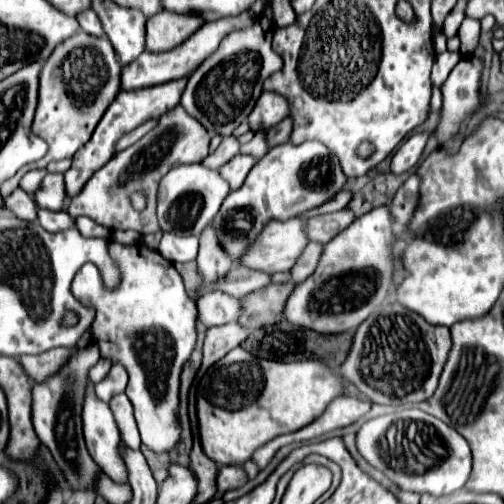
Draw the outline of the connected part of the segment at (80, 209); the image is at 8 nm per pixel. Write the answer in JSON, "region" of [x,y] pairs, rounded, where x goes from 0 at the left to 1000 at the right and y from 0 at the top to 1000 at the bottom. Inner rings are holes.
{"region":[[[353,208],[329,228],[321,228],[310,252],[294,260],[274,284],[238,300],[202,335],[194,335],[163,371],[163,379],[139,399],[135,423],[143,431],[171,427],[190,442],[210,446],[214,454],[266,454],[282,466],[310,462],[317,454],[310,438],[310,375],[317,355],[349,327],[397,323],[413,308],[413,288],[417,288],[413,260],[397,248],[397,240],[373,232],[361,208]],[[266,379],[282,379],[290,387],[286,419],[266,419],[258,403],[258,387]]]}

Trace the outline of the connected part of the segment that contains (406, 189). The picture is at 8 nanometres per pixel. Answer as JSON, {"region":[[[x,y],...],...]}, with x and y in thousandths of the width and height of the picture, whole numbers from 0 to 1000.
{"region":[[[813,347],[802,359],[802,367],[786,379],[774,403],[782,446],[802,446],[802,438],[810,438],[813,427],[821,423],[817,415],[825,415],[825,403],[829,403],[829,367],[833,367],[833,355],[825,347]]]}

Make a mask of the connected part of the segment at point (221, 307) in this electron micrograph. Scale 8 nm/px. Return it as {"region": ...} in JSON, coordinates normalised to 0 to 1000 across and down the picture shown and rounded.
{"region":[[[429,577],[397,589],[389,597],[389,613],[393,613],[393,637],[409,649],[425,649],[468,637],[480,621],[480,597]]]}

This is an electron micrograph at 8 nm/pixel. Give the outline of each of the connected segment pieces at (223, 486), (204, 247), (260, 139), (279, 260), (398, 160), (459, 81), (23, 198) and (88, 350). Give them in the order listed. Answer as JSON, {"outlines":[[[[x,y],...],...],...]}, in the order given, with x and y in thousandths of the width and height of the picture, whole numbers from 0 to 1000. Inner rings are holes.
{"outlines":[[[[460,923],[437,927],[433,931],[433,942],[429,942],[429,970],[437,978],[448,978],[456,970],[480,966],[488,954],[492,950],[488,950],[488,938],[484,938],[480,927],[460,927]]],[[[413,446],[397,466],[397,498],[389,518],[405,565],[421,565],[460,530],[460,514],[444,502],[444,494],[437,494],[437,478],[429,478],[429,454],[421,446]]],[[[512,260],[496,284],[480,288],[480,292],[476,292],[476,304],[508,312],[508,319],[520,315],[520,312],[532,304],[532,288],[528,288],[528,280],[524,280],[524,260]]],[[[583,431],[571,438],[536,438],[508,470],[500,494],[476,510],[472,526],[524,538],[532,546],[552,538],[575,538],[599,494],[611,486],[603,462],[607,435]]],[[[825,264],[810,280],[802,280],[798,292],[778,312],[774,339],[782,347],[794,347],[794,343],[813,339],[829,323],[829,315],[837,308],[837,296],[845,288],[845,276],[849,276],[849,264]]],[[[917,113],[909,129],[897,137],[893,153],[877,169],[877,188],[881,188],[881,208],[877,208],[877,240],[865,252],[865,268],[873,284],[885,284],[913,252],[913,244],[925,236],[929,224],[937,224],[952,204],[952,145],[956,145],[956,121],[948,113]]],[[[32,375],[16,391],[8,391],[8,415],[16,415],[24,427],[32,427],[40,435],[52,435],[52,438],[67,438],[71,419],[75,419],[63,387],[48,383],[44,375]]],[[[179,681],[175,688],[151,688],[147,704],[111,740],[103,740],[83,760],[67,760],[67,768],[63,768],[63,835],[67,835],[71,863],[83,875],[83,883],[91,883],[99,891],[107,915],[131,942],[139,970],[187,970],[187,954],[198,935],[167,883],[167,867],[163,867],[163,851],[159,851],[159,827],[163,827],[163,804],[167,804],[167,764],[175,764],[175,736],[179,736],[179,728],[187,728],[194,720],[194,712],[198,712],[198,700],[187,681]]]]}

